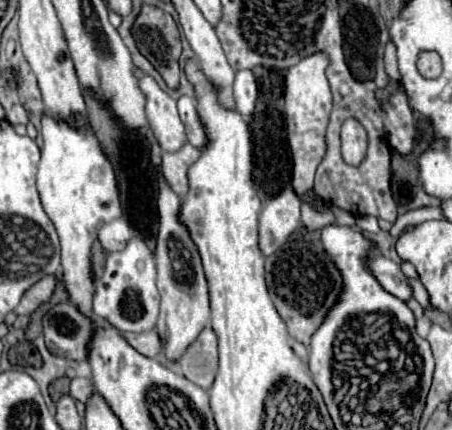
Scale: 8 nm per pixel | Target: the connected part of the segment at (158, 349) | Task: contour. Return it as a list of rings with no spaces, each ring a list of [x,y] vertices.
[[[148,331],[148,333],[122,333],[122,337],[144,357],[152,357],[152,359],[160,359],[164,345],[158,337],[156,331]]]

